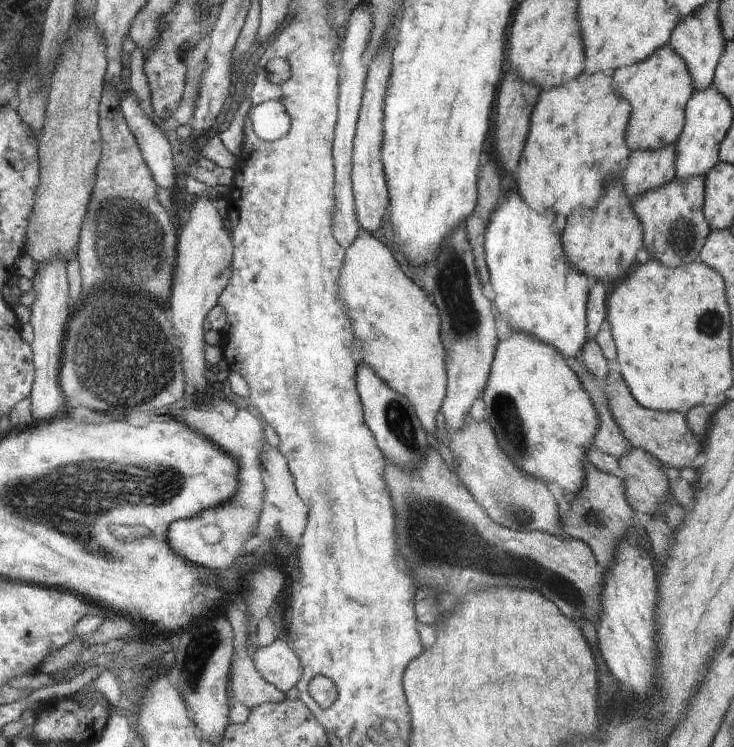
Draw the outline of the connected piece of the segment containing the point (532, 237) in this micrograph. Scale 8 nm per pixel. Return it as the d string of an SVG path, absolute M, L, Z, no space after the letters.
M510 190L510 192L504 196L504 200L498 202L494 214L490 213L489 221L485 230L485 259L489 270L488 286L491 288L493 301L496 303L498 312L505 315L504 320L509 321L509 326L512 330L522 331L543 340L545 343L553 346L566 359L572 358L572 356L577 358L578 354L580 354L584 349L584 346L586 346L588 339L586 336L586 309L590 286L592 286L590 282L593 281L593 278L581 273L579 270L573 269L572 264L568 260L567 252L563 247L563 231L555 232L552 229L552 224L554 224L554 212L552 212L552 209L548 209L546 213L544 210L537 211L533 208L528 208L526 202L520 198L520 194L514 192L514 190Z

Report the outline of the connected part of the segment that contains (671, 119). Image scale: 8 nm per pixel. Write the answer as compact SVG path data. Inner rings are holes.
M670 43L643 61L616 70L616 92L631 103L632 112L628 126L628 142L633 150L658 150L674 145L686 124L687 102L695 92L694 79L687 63Z

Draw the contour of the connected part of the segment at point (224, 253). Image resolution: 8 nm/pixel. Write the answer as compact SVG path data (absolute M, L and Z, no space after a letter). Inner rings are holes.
M200 195L197 196L189 206L189 219L181 226L180 234L179 234L179 242L177 243L177 256L176 256L176 268L174 268L174 284L172 284L170 301L168 302L169 313L171 314L171 321L175 323L176 330L180 331L180 336L184 338L184 348L183 348L183 357L184 357L184 368L188 370L189 378L192 380L192 386L196 390L197 396L202 396L199 394L199 390L204 390L204 386L206 386L206 378L204 378L204 366L206 366L206 360L204 360L204 352L202 352L202 348L204 348L204 328L202 328L202 324L204 324L204 318L206 318L206 314L210 314L211 310L215 308L218 304L218 300L220 296L222 296L222 292L227 288L228 281L231 280L231 266L232 266L232 241L231 236L228 236L228 232L226 232L226 228L224 228L224 222L222 222L222 216L218 214L218 198L216 200Z

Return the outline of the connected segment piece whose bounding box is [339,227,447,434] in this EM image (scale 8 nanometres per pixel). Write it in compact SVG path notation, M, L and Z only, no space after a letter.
M359 227L352 246L347 249L339 278L339 299L345 304L348 316L358 340L359 358L368 363L392 390L404 395L426 427L428 434L434 434L436 414L441 407L447 389L447 368L445 346L440 338L441 320L439 310L434 306L422 288L418 288L398 266L392 252L376 240L372 233Z

